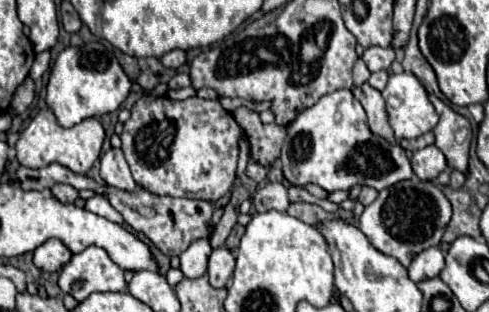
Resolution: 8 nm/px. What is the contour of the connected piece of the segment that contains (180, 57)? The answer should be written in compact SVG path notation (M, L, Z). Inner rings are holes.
M171 50L165 56L161 56L161 62L167 68L179 68L181 64L187 62L187 52L185 50Z

